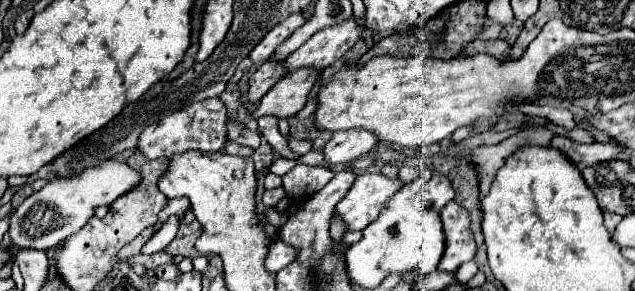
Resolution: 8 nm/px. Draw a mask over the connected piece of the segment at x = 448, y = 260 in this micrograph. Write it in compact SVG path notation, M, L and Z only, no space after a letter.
M450 201L442 211L442 229L444 229L444 257L440 259L438 271L456 271L462 263L472 261L476 255L476 243L470 231L468 211Z

